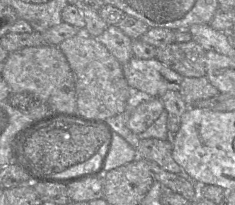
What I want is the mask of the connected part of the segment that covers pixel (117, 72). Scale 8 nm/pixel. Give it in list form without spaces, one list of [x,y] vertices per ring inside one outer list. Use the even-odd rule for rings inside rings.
[[[83,31],[58,45],[74,75],[77,112],[87,118],[104,120],[122,113],[130,102],[131,88],[127,84],[122,65],[98,42]]]

